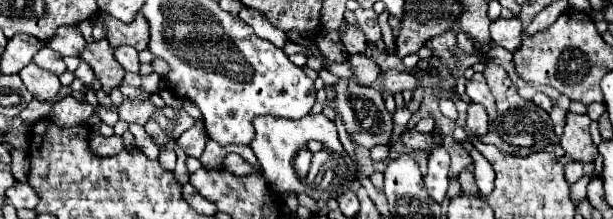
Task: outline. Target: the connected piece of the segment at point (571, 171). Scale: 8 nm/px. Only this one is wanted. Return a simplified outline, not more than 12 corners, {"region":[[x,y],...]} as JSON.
{"region":[[594,163],[564,165],[568,185],[594,171]]}

